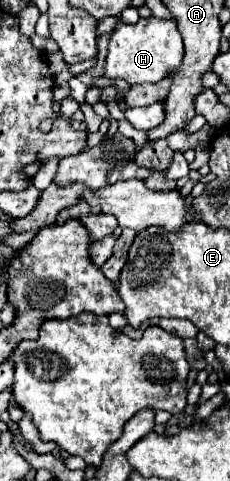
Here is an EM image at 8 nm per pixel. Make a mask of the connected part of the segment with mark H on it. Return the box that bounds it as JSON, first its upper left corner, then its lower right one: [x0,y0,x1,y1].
[104,17,184,85]

